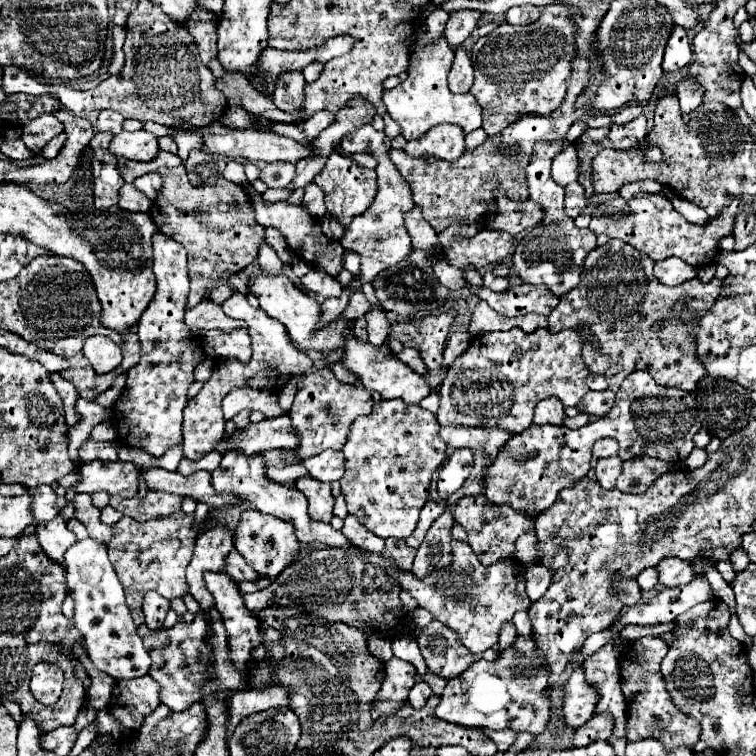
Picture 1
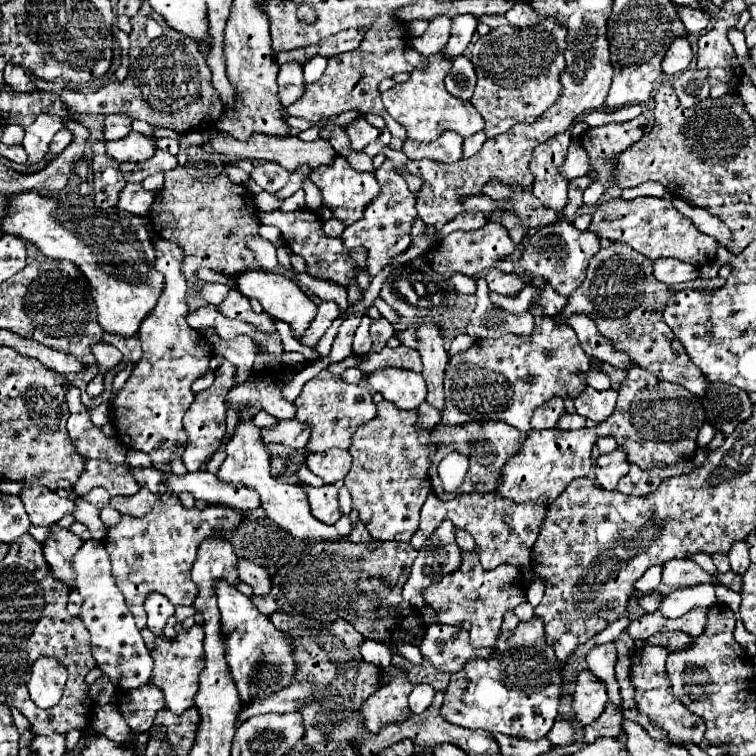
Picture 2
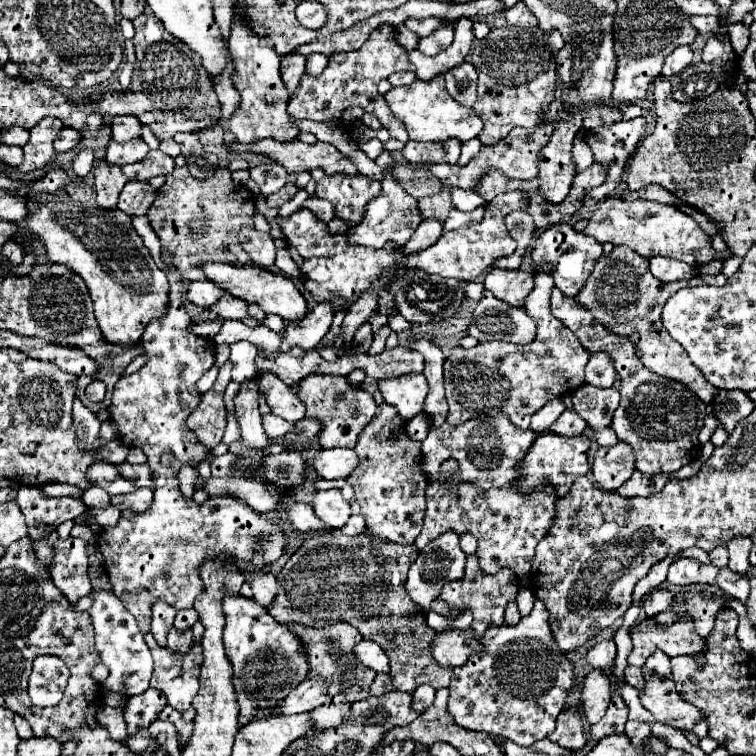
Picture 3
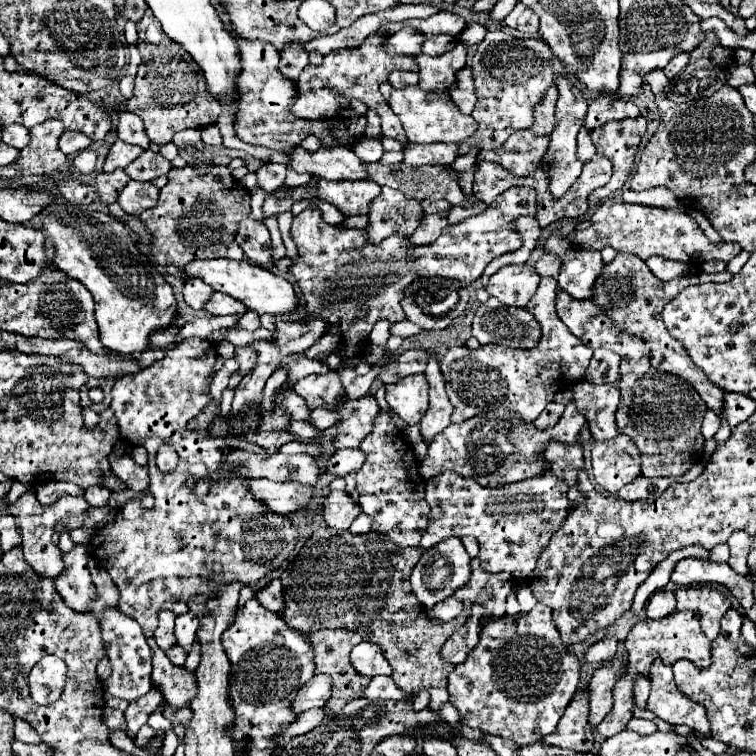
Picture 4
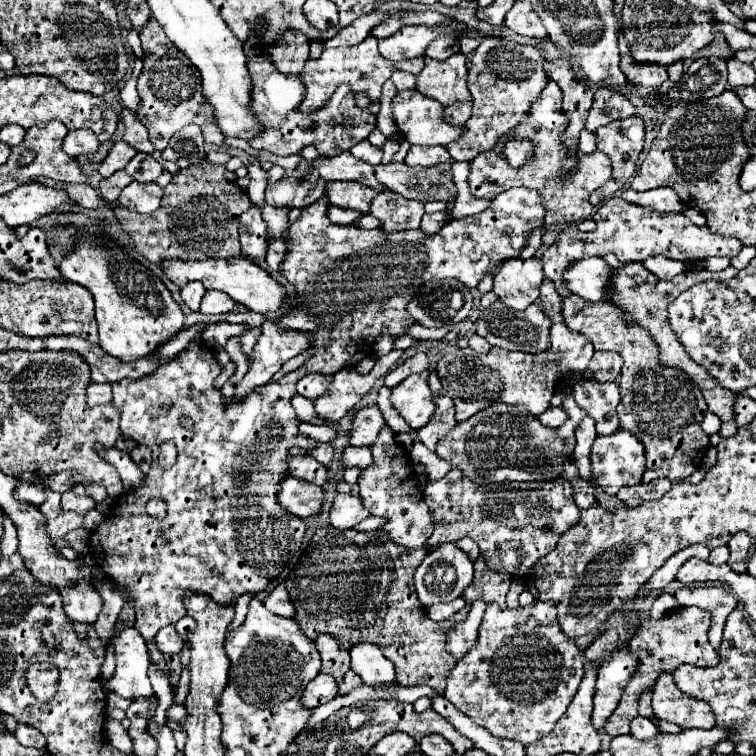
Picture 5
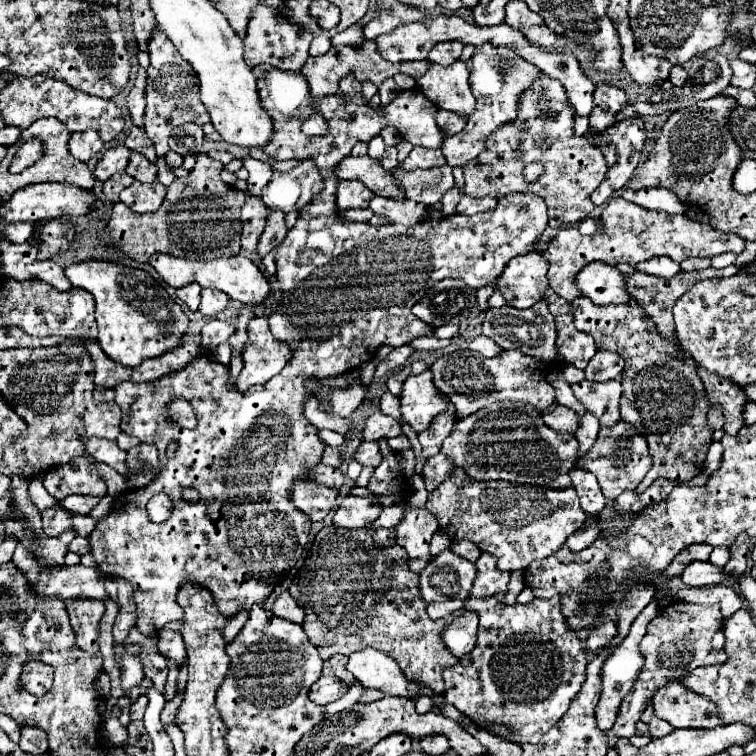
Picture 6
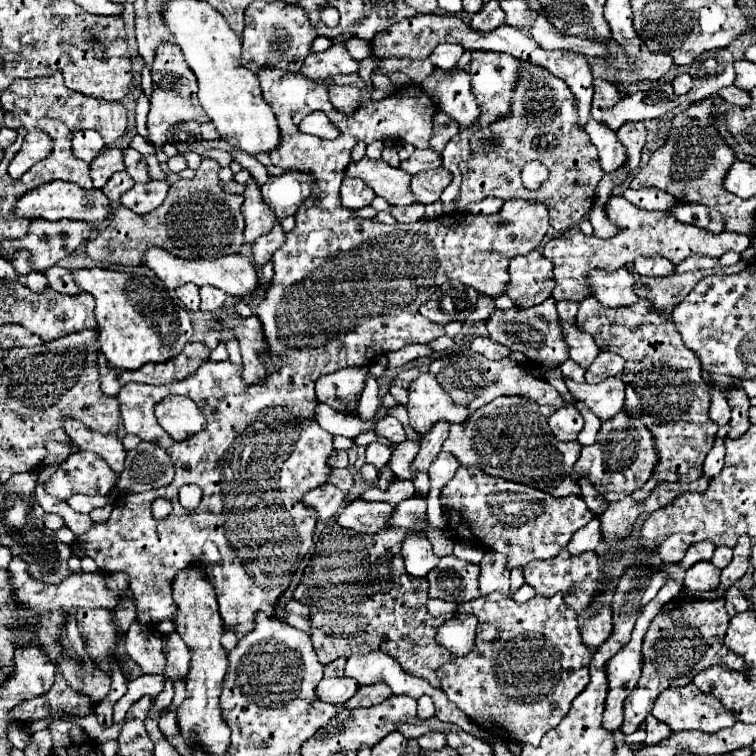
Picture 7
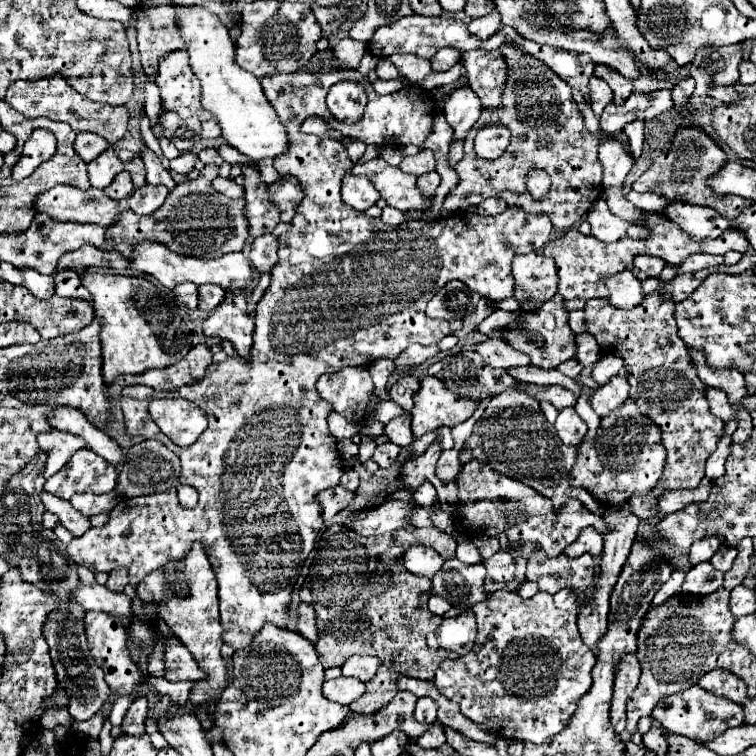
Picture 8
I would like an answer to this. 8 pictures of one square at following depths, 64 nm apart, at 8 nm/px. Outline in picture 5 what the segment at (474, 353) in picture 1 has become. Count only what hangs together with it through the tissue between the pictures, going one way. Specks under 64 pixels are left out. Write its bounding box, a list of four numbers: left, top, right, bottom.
[436,280,594,422]

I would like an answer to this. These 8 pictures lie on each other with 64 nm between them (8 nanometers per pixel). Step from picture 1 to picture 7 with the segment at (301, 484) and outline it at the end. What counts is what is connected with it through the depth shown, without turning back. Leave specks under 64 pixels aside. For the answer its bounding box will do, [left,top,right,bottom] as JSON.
[338,500,396,534]

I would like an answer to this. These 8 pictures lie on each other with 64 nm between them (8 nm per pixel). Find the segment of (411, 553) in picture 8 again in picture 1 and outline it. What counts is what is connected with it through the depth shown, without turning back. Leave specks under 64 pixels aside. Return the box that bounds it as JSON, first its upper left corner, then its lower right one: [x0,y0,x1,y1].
[340,400,446,538]

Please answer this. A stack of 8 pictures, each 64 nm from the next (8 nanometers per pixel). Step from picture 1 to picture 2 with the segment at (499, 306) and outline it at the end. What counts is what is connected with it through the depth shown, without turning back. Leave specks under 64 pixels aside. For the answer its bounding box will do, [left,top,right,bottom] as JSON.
[490,284,568,316]

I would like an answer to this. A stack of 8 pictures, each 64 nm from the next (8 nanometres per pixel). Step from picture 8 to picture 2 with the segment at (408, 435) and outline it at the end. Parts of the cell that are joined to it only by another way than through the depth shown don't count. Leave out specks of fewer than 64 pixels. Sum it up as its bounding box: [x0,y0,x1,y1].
[296,370,376,452]

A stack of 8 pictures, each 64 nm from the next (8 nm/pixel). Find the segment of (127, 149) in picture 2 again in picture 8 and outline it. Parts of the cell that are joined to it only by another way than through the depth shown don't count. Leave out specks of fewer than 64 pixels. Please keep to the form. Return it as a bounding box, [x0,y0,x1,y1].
[88,148,124,188]

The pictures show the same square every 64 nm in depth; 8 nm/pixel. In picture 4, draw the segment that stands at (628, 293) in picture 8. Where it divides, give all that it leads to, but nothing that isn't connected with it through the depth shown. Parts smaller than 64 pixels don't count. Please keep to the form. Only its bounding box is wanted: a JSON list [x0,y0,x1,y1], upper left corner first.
[544,234,604,300]

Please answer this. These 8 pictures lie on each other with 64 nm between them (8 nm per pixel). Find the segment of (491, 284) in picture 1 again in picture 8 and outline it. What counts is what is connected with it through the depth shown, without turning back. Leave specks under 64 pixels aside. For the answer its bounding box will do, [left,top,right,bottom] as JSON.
[512,252,558,308]

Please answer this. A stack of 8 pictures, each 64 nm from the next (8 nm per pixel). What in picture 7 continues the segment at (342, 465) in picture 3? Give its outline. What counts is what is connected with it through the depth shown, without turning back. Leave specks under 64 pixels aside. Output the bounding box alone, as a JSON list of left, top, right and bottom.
[366,442,394,468]

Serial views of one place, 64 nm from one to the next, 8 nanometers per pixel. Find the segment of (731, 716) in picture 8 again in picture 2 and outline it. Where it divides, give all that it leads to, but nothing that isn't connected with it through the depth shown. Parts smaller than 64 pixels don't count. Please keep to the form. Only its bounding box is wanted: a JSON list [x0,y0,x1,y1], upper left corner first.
[630,646,706,744]

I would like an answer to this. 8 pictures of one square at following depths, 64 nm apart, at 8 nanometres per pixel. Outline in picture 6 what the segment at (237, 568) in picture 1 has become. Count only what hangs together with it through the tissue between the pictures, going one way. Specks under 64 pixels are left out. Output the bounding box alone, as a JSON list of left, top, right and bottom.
[272,592,304,624]

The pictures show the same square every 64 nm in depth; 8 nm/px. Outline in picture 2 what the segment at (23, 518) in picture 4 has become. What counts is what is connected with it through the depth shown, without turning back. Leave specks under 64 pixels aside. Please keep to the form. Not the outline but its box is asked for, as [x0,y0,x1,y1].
[20,488,76,526]

